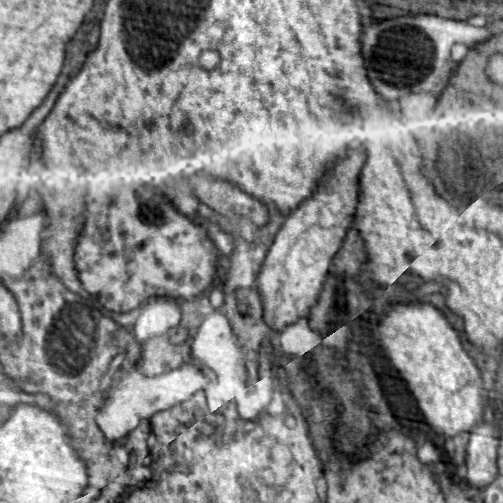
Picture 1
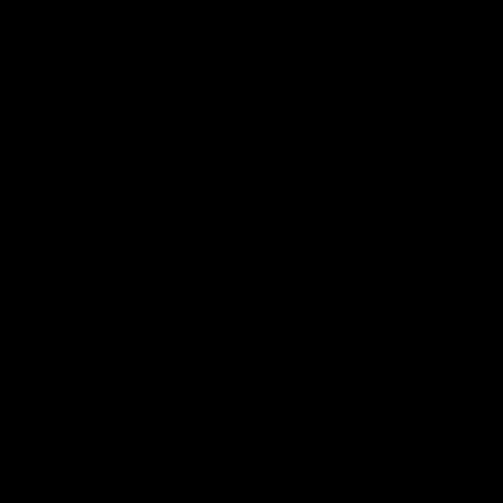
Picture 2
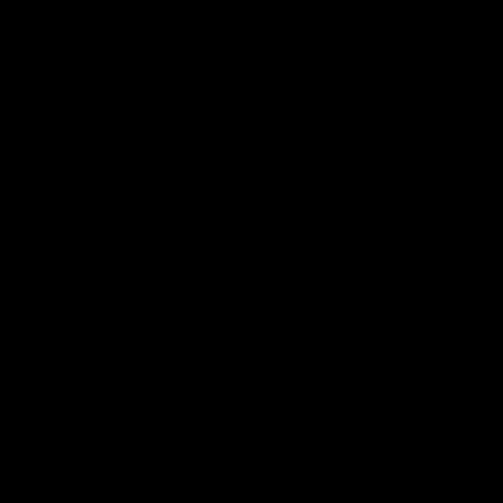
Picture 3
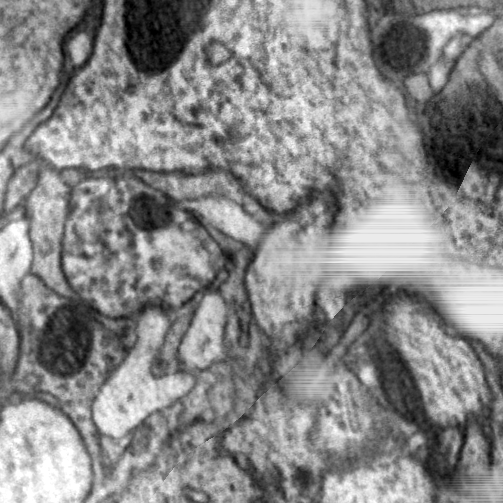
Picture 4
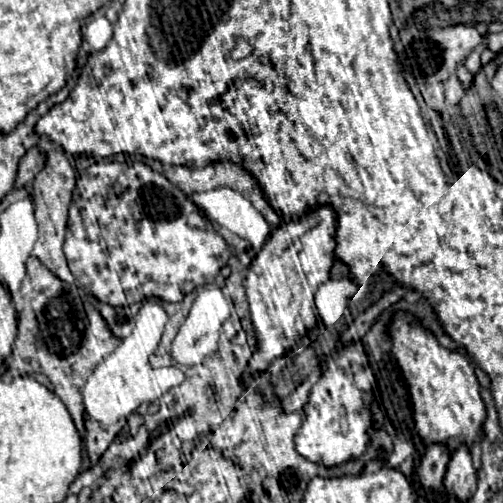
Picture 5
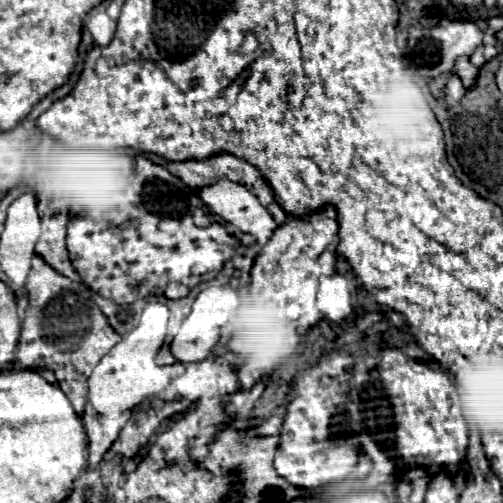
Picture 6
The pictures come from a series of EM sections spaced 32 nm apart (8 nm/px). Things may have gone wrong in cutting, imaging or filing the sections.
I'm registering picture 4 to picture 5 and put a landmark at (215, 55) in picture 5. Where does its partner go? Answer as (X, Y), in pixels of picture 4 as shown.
(196, 61)

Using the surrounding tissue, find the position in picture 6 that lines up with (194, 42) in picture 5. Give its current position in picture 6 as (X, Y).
(198, 36)

